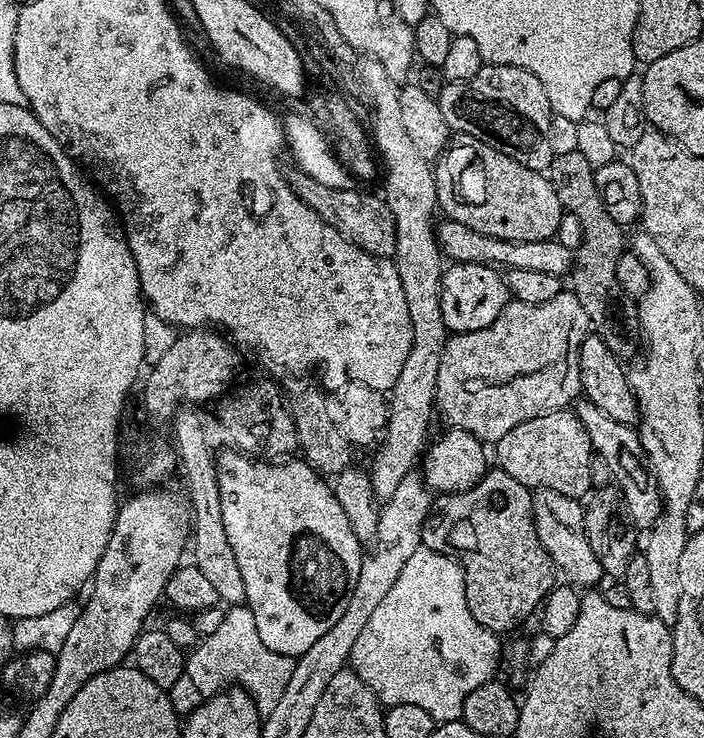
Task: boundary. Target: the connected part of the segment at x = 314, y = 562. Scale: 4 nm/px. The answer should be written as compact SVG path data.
M235 450L219 453L216 464L216 482L220 491L220 502L222 504L222 518L224 519L224 529L226 538L230 538L230 547L234 549L234 558L238 558L238 566L242 569L242 582L246 582L246 603L248 609L254 614L254 626L258 626L258 638L270 650L289 658L301 656L338 618L342 618L342 613L350 603L350 594L354 594L354 586L358 582L358 570L362 566L364 557L362 555L362 541L350 530L350 518L346 518L346 510L338 506L338 498L335 491L326 485L325 477L319 472L315 472L302 458L288 458L283 462L269 462L263 458L253 459L245 456L244 453Z

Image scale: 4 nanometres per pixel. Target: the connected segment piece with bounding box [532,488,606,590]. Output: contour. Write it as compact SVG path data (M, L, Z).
M537 488L532 492L532 517L538 542L542 542L546 554L550 554L553 565L559 571L560 568L564 571L563 579L567 583L588 590L596 586L596 583L599 585L606 573L602 562L594 558L594 550L590 550L590 542L584 529L584 509L585 505L580 500L566 498L555 490Z

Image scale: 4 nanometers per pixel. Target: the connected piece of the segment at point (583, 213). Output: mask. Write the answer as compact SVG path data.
M574 151L568 154L553 155L550 179L560 199L560 205L574 214L582 226L580 245L574 249L572 270L570 273L570 290L582 302L586 310L589 325L595 335L603 338L606 346L618 354L623 353L624 335L628 332L628 316L624 313L626 297L622 286L618 286L618 258L626 251L626 232L602 206L598 198L598 186L594 186L594 169L582 154Z

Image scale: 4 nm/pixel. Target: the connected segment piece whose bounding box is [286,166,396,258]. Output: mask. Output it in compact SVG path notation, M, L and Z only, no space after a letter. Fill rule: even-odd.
M295 166L289 167L286 172L286 179L290 190L306 202L312 210L318 213L324 221L338 234L342 234L354 246L366 250L375 256L385 258L395 257L396 254L396 235L394 234L394 214L390 214L388 204L379 195L371 196L368 192L360 192L359 187L352 189L335 189L327 187L324 183L319 183L317 179L310 178L300 168Z

